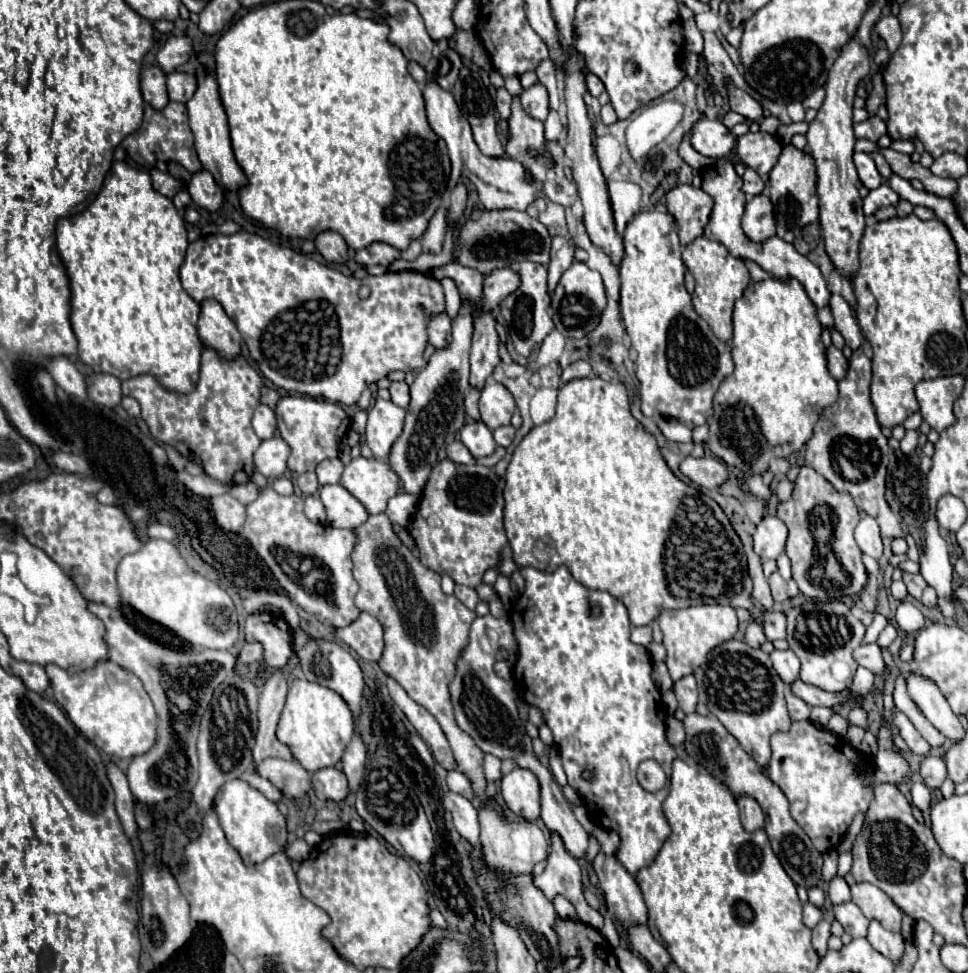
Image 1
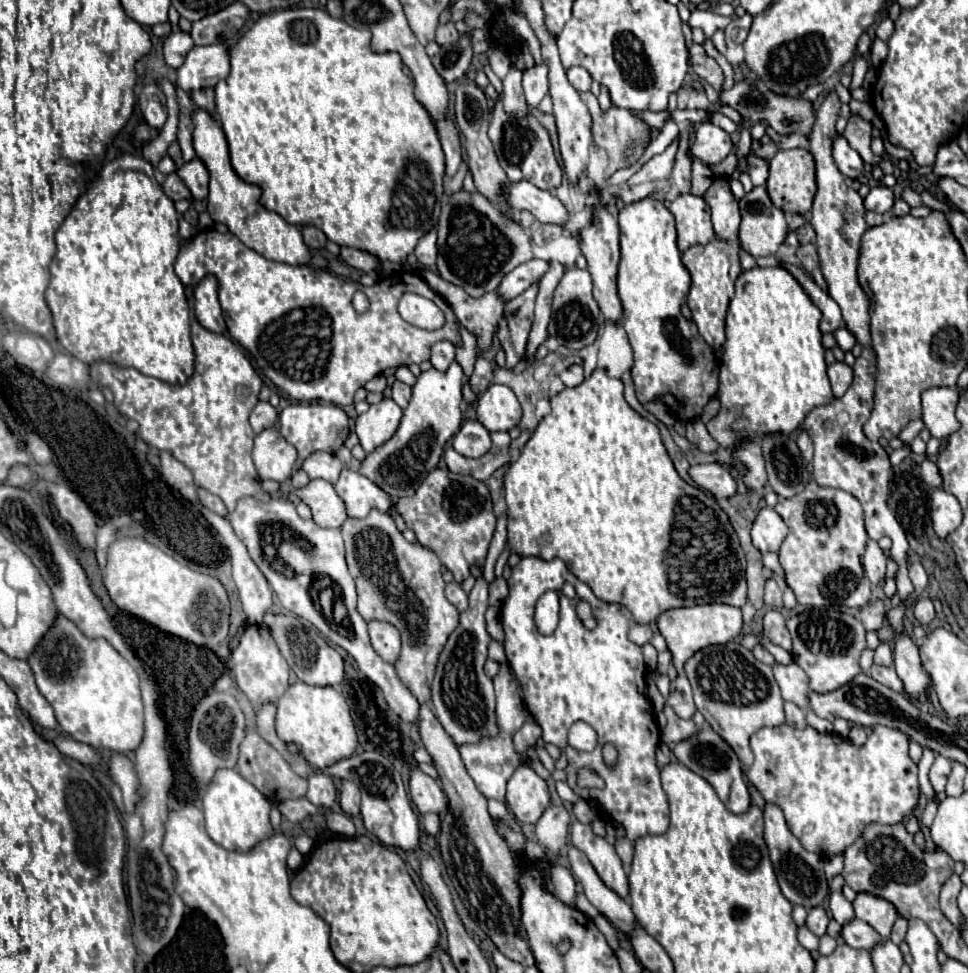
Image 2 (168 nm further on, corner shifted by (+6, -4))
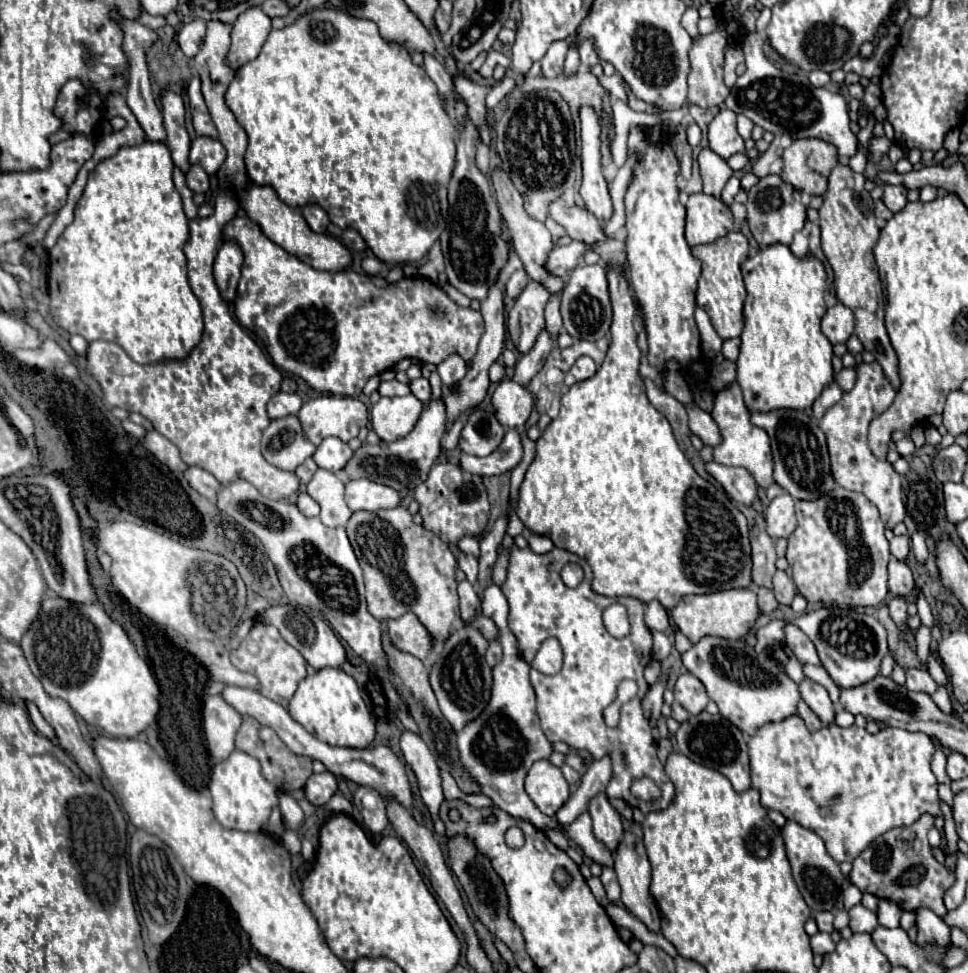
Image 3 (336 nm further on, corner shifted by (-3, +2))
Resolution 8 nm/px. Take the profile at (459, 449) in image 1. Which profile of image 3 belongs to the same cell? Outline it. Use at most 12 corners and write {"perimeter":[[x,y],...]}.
{"perimeter":[[507,430],[485,458],[461,454],[461,468],[477,476],[511,472],[523,458],[521,436]]}

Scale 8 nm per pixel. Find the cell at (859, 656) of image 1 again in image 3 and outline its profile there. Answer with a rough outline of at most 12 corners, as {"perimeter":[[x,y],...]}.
{"perimeter":[[917,668],[907,670],[907,690],[933,694],[937,682]]}

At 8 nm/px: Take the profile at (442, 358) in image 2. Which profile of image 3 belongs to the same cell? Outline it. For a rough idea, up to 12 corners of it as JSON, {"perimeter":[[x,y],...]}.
{"perimeter":[[457,354],[437,366],[445,388],[467,374],[463,358]]}

